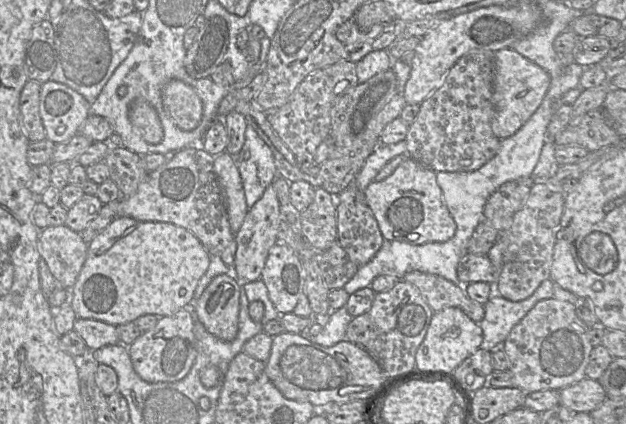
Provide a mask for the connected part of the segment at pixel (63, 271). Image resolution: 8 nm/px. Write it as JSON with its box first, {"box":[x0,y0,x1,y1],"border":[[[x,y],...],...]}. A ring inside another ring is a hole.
{"box":[38,225,88,289],"border":[[[65,225],[48,226],[40,230],[38,249],[58,285],[71,289],[87,257],[88,244],[81,233]]]}

